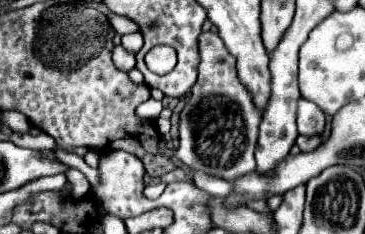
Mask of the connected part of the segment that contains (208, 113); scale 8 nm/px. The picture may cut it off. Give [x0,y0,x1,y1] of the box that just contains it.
[165,32,261,182]

